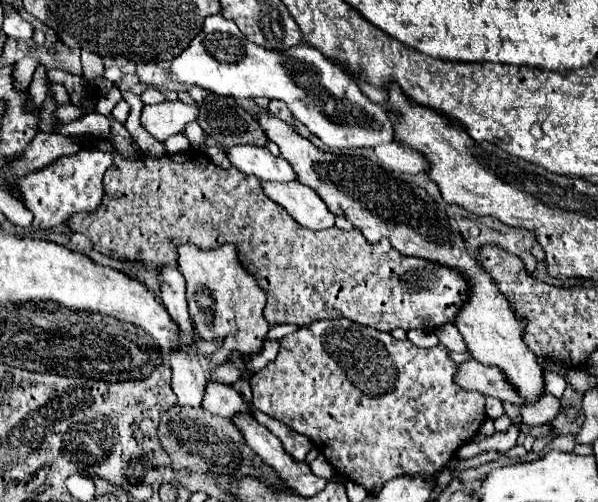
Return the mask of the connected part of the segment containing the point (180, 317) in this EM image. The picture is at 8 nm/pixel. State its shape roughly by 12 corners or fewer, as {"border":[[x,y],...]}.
{"border":[[172,265],[160,269],[160,299],[188,343],[184,277]]}

